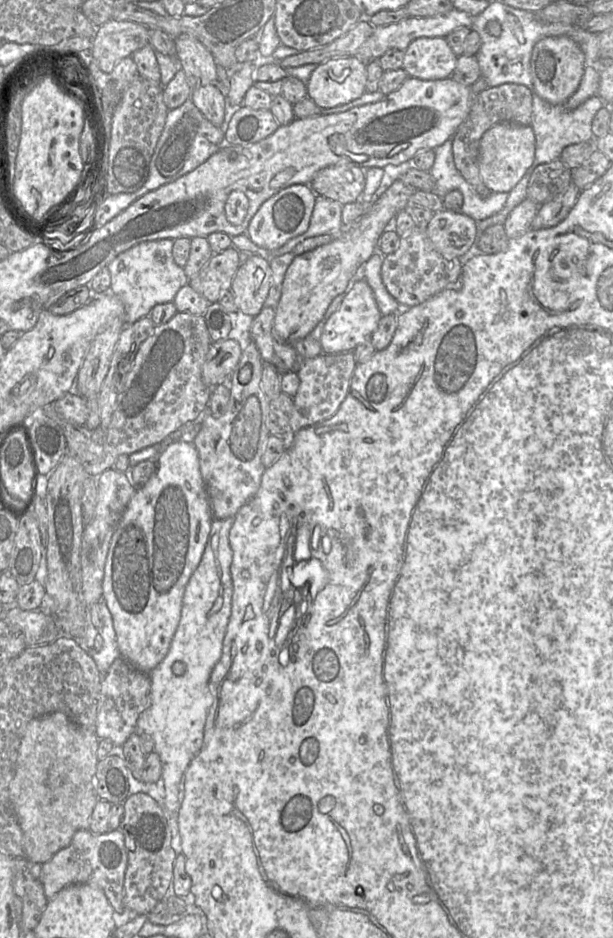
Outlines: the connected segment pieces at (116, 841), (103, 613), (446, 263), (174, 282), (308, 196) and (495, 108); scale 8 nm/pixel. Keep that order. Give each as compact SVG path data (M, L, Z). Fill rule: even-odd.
M89 829L78 830L67 847L59 850L48 862L42 864L39 880L48 900L69 885L98 886L105 893L114 911L121 914L125 910L123 897L127 860L124 835L119 829L103 834L94 834Z
M102 600L97 603L99 603L100 618L102 620L100 634L103 637L103 646L100 651L96 651L96 653L92 655L92 658L101 676L103 676L115 659L121 656L121 653L117 644L111 613L105 601Z
M416 224L409 233L401 236L398 249L384 257L381 277L386 289L400 306L413 307L459 282L464 259L443 257L433 248L426 225Z
M172 239L141 242L120 253L107 265L111 277L110 292L120 298L124 305L125 325L149 316L157 304L173 302L178 290L188 284L183 267L174 261L173 242Z
M294 184L282 189L262 203L249 222L245 234L253 243L266 250L283 246L288 240L303 234L308 229L315 198L316 194L308 184Z
M505 83L497 87L488 87L475 94L467 118L458 127L452 137L452 152L456 168L464 179L473 186L482 198L490 195L491 190L481 179L478 167L478 153L483 134L493 125L501 122L530 125L532 120L533 97L524 85Z

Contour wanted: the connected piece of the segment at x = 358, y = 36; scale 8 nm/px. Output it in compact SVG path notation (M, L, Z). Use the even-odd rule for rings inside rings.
M362 18L347 33L334 40L332 43L299 52L297 55L287 57L279 62L279 65L286 69L300 67L306 64L319 65L337 57L357 56L358 49L373 34L374 26L369 20Z

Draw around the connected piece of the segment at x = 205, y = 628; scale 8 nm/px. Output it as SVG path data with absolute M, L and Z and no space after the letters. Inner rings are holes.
M234 518L212 521L201 560L185 588L180 621L169 651L149 673L151 704L140 714L136 724L137 733L146 733L152 737L154 751L161 760L164 813L177 816L183 798L184 773L203 744L206 717L213 702L208 683L213 667L221 658L231 615L233 583L229 532L233 522ZM176 661L185 663L183 675L173 674L172 664Z

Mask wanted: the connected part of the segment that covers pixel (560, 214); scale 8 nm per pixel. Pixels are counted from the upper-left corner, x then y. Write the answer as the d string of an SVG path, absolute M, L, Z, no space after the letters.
M571 182L563 192L539 206L534 220L532 221L531 228L539 230L550 228L560 223L574 207L580 191L581 190Z

